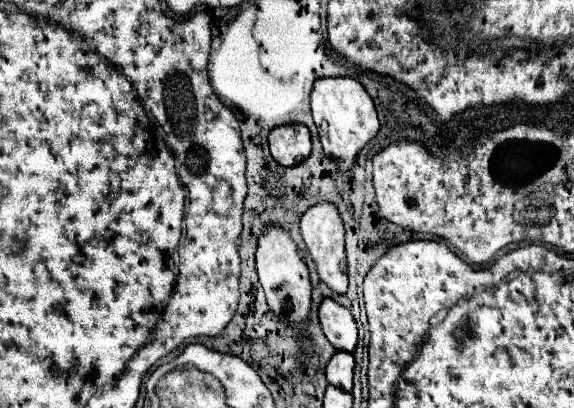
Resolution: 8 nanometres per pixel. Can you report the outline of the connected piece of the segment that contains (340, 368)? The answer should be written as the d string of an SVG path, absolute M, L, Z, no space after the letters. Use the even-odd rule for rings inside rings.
M337 351L327 365L329 385L337 385L343 391L351 391L353 389L353 367L355 367L353 355Z

